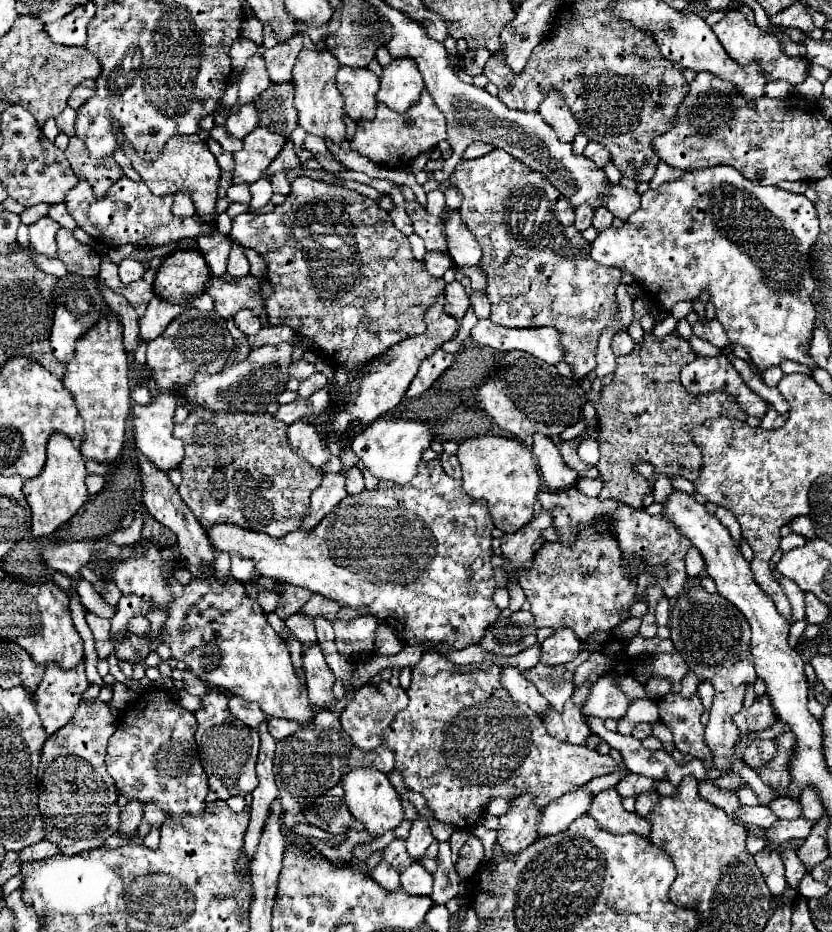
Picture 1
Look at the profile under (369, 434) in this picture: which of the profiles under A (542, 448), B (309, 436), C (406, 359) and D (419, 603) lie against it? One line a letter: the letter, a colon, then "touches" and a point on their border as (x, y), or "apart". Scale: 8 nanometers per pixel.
A: apart
B: apart
C: touches (376, 419)
D: touches (404, 483)

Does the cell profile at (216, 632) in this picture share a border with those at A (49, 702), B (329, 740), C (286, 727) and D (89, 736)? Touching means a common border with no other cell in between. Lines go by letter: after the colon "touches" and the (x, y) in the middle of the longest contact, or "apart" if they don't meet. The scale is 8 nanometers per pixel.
A: apart
B: touches (310, 723)
C: touches (286, 718)
D: apart

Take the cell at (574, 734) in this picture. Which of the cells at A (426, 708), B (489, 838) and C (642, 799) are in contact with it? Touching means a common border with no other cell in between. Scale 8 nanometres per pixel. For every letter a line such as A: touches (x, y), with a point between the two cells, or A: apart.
A: touches (556, 737)
B: apart
C: apart

